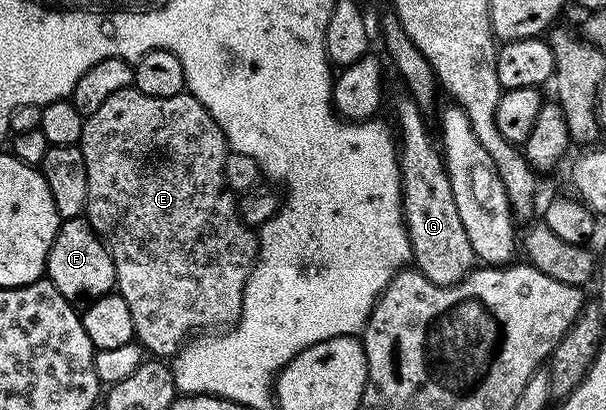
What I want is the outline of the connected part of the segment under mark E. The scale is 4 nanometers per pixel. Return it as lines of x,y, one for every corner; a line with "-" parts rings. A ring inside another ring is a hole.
135,87
118,91
118,95
110,95
94,115
84,118
84,130
80,136
82,159
86,159
86,183
88,184
88,208
86,220
92,225
97,237
108,247
108,253
116,268
116,289
122,299
126,299
126,307
130,307
130,319
134,319
135,340
149,354
160,359
171,358
185,341
197,331
204,331
207,325
231,327
236,324
242,311
244,285
256,265
258,237
250,226
240,217
238,201
226,188
224,180
224,164
229,155
228,140
218,127
216,120
206,111
204,104
197,97
185,91
169,97
142,95

